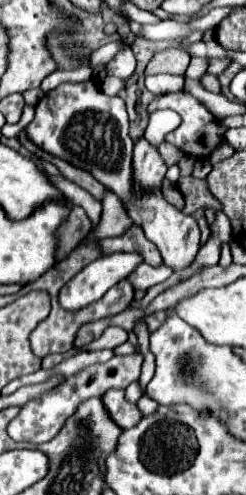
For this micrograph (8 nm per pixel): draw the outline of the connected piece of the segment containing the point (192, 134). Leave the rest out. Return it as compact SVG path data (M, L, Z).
M175 92L175 94L165 94L161 98L157 98L151 106L149 106L149 112L153 110L159 110L159 108L171 108L175 110L179 116L181 116L181 126L173 132L169 132L165 136L165 140L169 140L171 144L175 144L179 150L183 150L185 154L193 154L193 156L199 156L199 158L207 158L225 138L225 128L221 126L221 122L197 100L193 98L191 94L187 92Z

